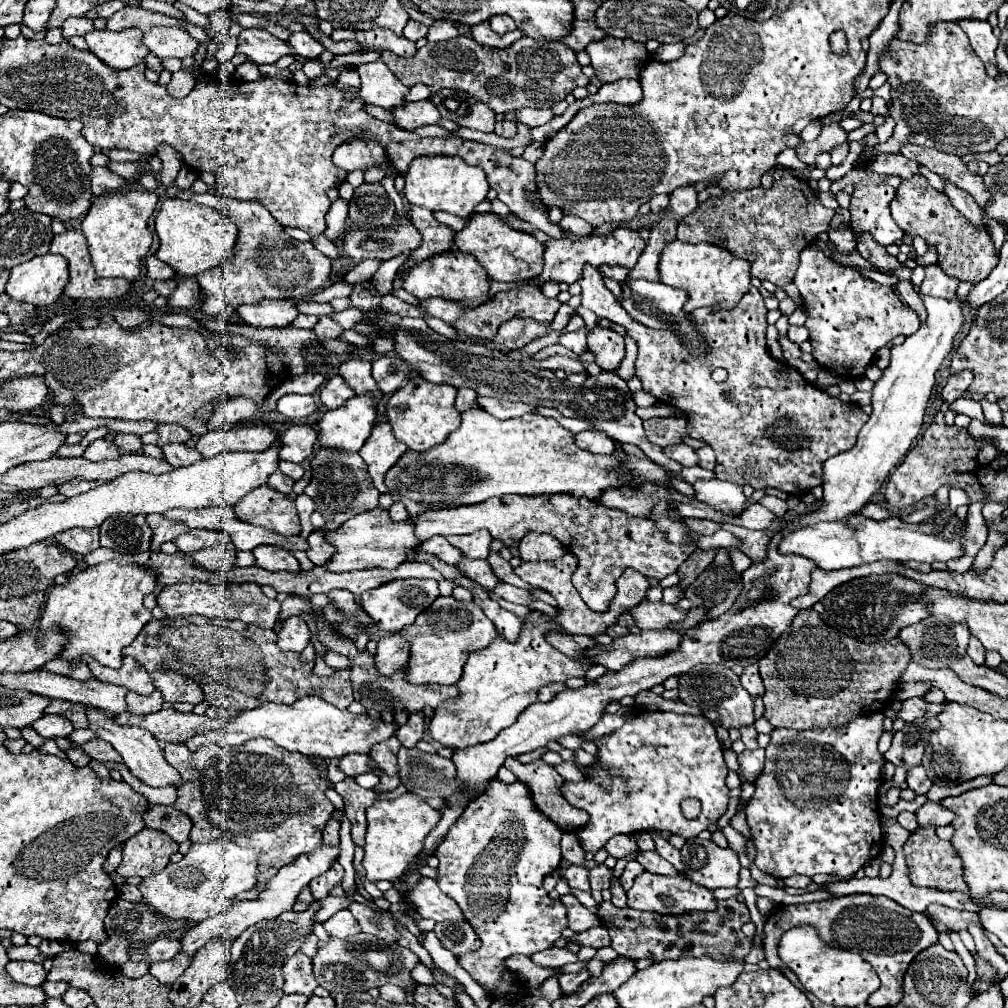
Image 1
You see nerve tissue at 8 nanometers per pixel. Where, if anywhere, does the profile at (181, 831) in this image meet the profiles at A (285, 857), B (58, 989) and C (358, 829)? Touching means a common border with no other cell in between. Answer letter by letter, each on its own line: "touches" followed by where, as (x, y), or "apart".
A: touches (187, 816)
B: apart
C: apart

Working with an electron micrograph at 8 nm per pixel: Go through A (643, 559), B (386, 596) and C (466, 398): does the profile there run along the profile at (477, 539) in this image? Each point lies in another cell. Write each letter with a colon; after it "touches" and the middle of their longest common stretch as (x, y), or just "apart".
A: touches (472, 532)
B: apart
C: apart

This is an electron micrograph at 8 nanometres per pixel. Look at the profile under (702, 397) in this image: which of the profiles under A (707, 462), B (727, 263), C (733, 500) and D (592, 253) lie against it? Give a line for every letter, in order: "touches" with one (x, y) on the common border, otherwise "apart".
A: touches (715, 456)
B: touches (719, 303)
C: touches (729, 481)
D: touches (582, 268)

